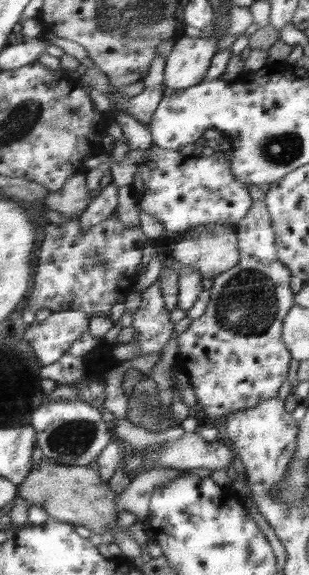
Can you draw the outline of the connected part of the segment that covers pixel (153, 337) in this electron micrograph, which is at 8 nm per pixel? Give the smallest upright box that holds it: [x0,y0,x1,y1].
[131,279,175,357]

